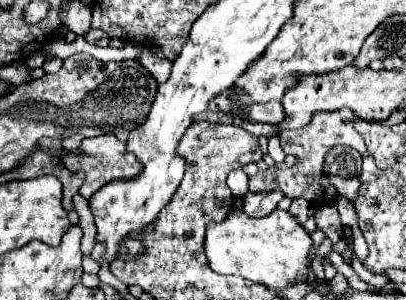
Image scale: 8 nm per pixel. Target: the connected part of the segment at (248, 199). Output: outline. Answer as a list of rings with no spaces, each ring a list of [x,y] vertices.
[[[281,191],[271,193],[247,193],[243,197],[243,211],[251,217],[265,217],[277,209],[277,203],[283,199]]]

